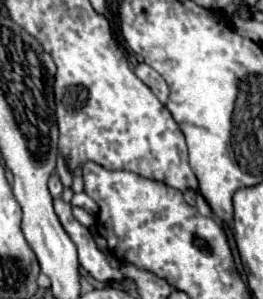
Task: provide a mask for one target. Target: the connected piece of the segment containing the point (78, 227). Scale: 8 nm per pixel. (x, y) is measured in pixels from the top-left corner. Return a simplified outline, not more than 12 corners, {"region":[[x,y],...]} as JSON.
{"region":[[54,198],[54,212],[78,246],[80,266],[100,282],[124,280],[92,234],[72,216],[72,204]]}

